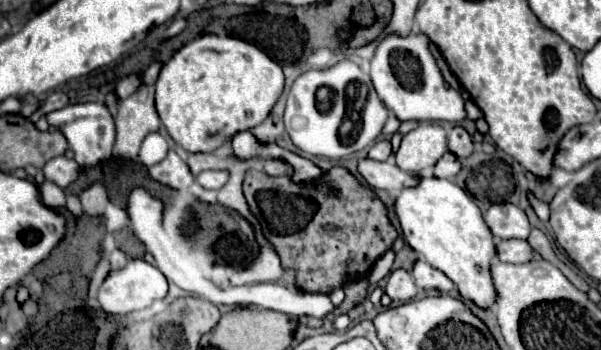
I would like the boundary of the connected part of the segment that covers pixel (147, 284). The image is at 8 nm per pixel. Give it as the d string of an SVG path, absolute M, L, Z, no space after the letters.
M132 259L126 263L124 269L110 271L110 275L100 285L98 303L106 315L126 315L130 311L140 311L140 309L150 307L152 301L164 299L166 293L168 293L166 277L144 259Z

